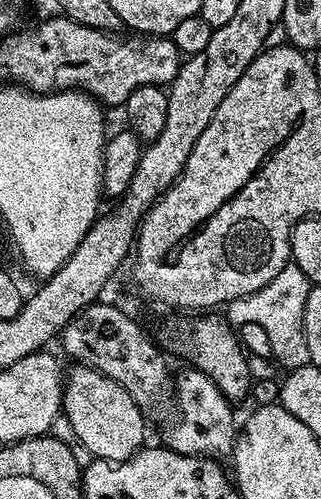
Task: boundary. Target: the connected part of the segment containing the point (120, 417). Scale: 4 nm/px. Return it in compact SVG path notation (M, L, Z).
M80 364L64 375L61 405L63 418L71 424L73 437L85 449L86 455L102 458L108 462L122 462L132 458L146 445L145 425L147 419L131 400L131 396L115 380Z

